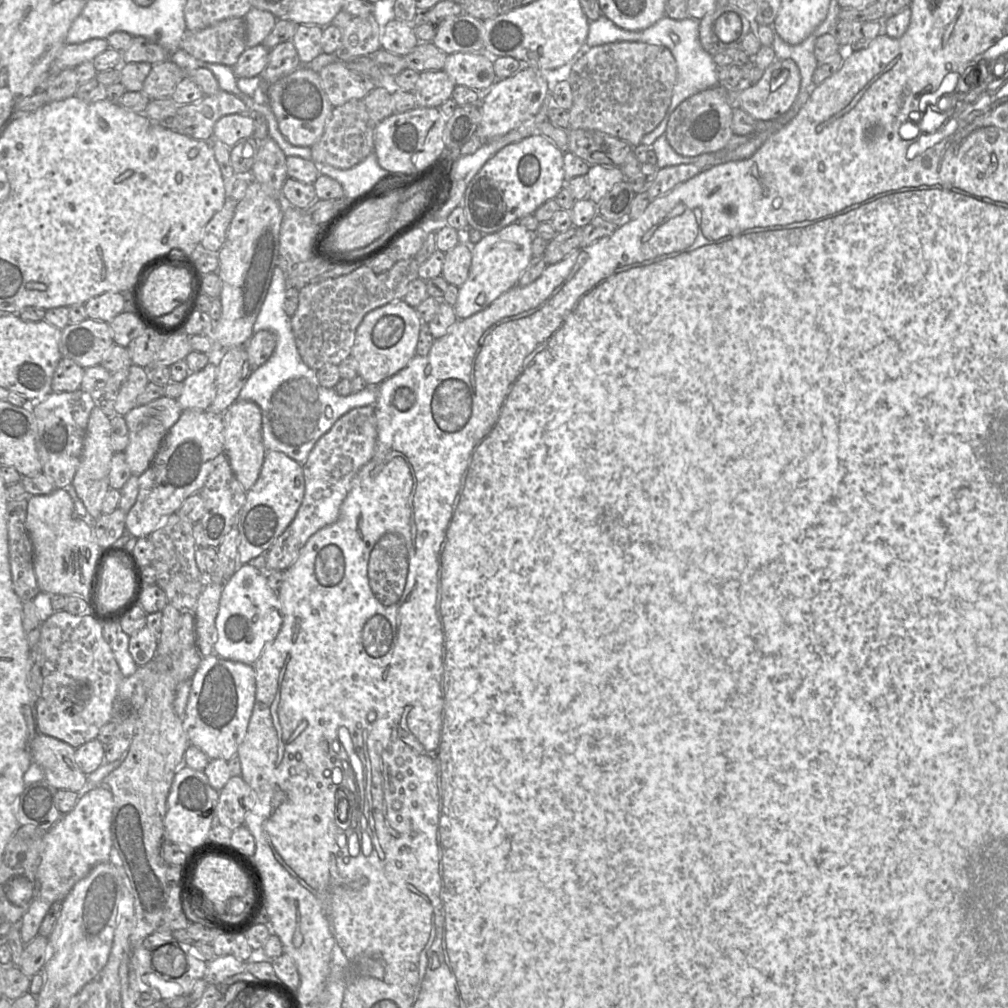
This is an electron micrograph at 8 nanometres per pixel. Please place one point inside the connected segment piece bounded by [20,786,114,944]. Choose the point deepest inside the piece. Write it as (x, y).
(80, 839)

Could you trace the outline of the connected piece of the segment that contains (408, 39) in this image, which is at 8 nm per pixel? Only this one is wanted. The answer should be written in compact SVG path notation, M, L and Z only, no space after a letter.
M392 19L380 29L380 47L383 50L406 56L419 43L411 25L403 21Z

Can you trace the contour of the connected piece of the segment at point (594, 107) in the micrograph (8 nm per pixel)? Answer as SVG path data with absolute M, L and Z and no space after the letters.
M623 41L585 48L572 60L572 68L568 74L572 90L572 106L568 111L569 128L600 131L635 147L663 120L671 103L676 81L676 61L670 50L664 46Z

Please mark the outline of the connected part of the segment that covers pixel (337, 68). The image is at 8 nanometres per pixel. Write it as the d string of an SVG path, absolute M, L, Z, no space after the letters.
M341 61L326 65L318 74L333 107L351 100L363 100L376 87L372 81L349 70Z

